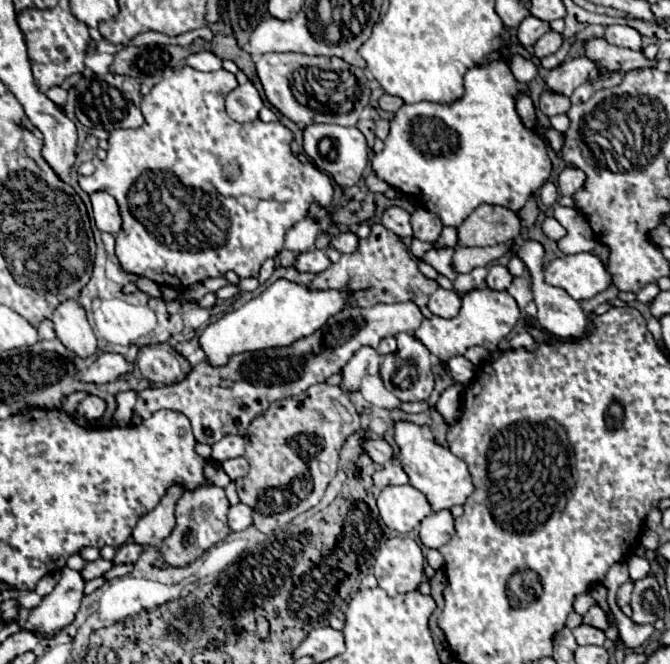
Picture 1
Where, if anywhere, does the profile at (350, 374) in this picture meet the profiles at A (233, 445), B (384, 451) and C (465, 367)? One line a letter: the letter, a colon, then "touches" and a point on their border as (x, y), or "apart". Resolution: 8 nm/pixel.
A: apart
B: apart
C: apart

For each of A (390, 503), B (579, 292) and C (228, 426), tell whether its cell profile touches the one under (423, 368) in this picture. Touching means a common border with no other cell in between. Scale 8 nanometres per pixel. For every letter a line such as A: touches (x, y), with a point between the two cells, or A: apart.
A: apart
B: apart
C: touches (404, 331)

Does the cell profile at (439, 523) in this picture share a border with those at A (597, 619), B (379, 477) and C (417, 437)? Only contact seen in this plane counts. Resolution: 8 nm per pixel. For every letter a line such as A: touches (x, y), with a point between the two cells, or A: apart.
A: apart
B: apart
C: touches (440, 510)

